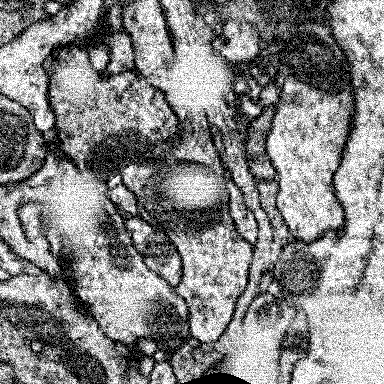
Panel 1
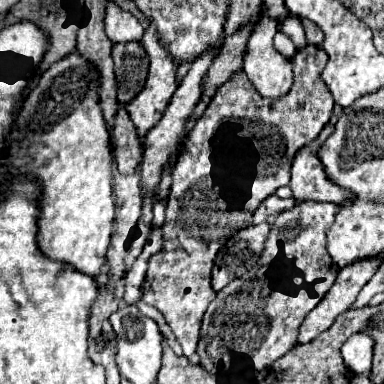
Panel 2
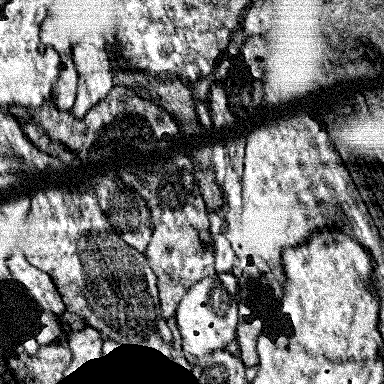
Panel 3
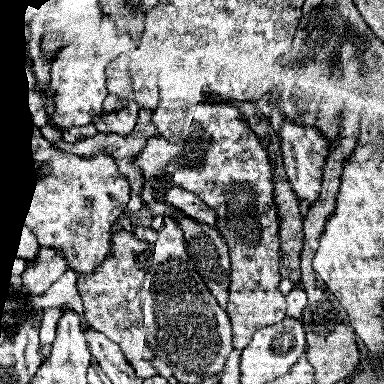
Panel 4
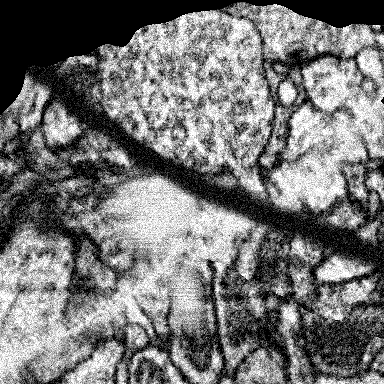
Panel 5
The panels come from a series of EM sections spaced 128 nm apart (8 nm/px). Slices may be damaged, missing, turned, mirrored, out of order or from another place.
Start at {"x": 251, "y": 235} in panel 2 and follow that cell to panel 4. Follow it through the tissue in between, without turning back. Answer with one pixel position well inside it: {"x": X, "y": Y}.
{"x": 209, "y": 252}

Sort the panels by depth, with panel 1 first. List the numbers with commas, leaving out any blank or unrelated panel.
1, 2, 3, 4, 5

